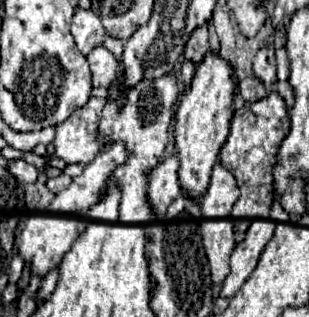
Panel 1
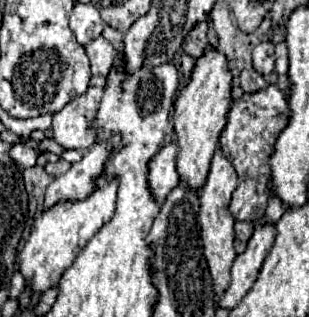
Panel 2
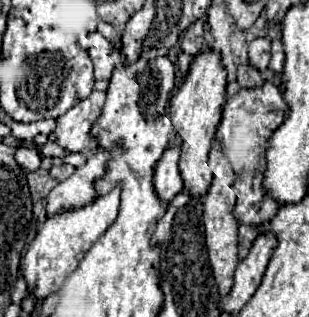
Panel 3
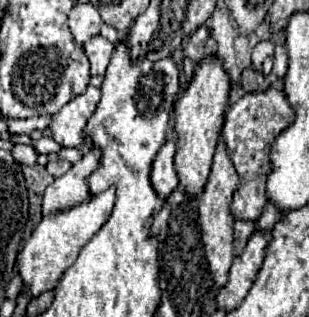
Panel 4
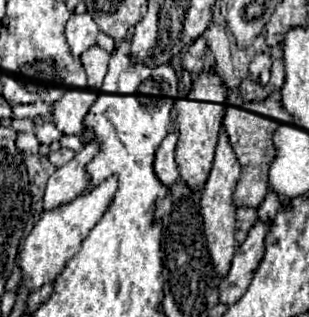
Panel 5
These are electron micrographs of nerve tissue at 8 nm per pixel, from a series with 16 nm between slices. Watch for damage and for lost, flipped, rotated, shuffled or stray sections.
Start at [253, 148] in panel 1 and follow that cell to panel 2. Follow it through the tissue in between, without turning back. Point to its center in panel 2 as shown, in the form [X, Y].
[253, 122]

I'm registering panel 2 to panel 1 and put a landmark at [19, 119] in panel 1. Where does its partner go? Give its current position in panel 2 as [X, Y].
[18, 106]

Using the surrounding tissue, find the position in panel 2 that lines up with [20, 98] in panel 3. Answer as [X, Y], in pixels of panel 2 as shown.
[16, 94]

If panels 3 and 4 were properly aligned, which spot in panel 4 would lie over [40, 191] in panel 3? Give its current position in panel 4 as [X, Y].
[36, 187]

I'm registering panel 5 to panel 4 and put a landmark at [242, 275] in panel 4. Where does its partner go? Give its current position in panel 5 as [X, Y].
[244, 266]

